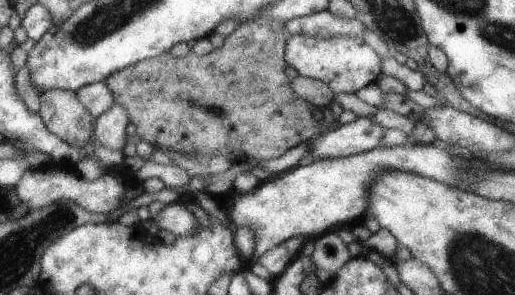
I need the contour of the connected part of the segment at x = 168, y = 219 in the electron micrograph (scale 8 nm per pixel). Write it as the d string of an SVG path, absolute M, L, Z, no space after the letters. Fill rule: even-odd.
M178 200L164 205L152 221L160 230L172 233L175 237L185 237L187 234L193 235L195 226L198 224L194 215Z

